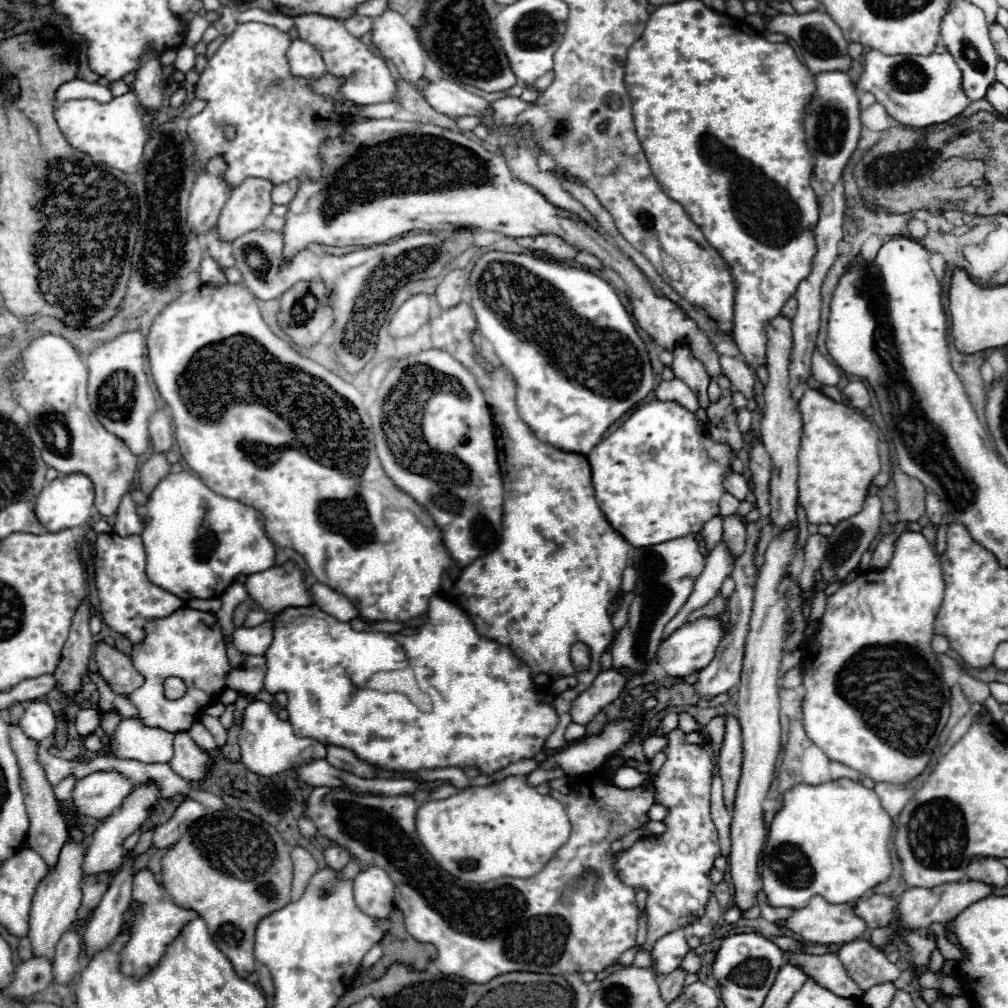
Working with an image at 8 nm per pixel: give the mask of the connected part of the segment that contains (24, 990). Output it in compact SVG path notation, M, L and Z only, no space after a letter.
M30 958L28 962L16 968L14 980L2 990L2 994L8 1000L18 1002L20 998L30 998L36 992L42 992L52 982L54 982L52 964L44 958Z

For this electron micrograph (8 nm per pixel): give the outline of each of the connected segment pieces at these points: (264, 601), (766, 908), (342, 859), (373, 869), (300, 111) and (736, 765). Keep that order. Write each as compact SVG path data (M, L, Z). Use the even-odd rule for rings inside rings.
M292 562L250 574L244 586L248 596L272 616L286 608L308 606L310 602L302 572Z
M758 892L758 894L756 894L756 900L758 900L758 906L760 906L760 910L762 910L762 918L766 918L766 920L770 920L770 922L784 920L788 914L792 914L788 908L774 908L774 906L770 906L764 892Z
M332 844L324 850L324 858L326 858L326 864L332 866L334 870L342 870L348 860L350 860L350 850L344 848L344 846L338 846L338 844Z
M368 866L354 878L358 906L376 918L386 918L394 906L394 886L388 872L380 866Z
M258 22L238 24L234 34L208 60L196 84L196 98L204 98L208 106L188 118L188 136L198 142L196 156L200 164L216 154L226 156L226 178L232 186L238 186L248 176L272 180L274 185L306 176L318 180L320 142L344 134L344 122L340 122L344 118L332 106L332 100L344 98L338 92L340 80L326 74L320 82L314 82L312 90L306 88L304 80L288 74L288 62L284 58L288 46L290 36L278 32L274 26ZM224 124L236 126L234 140L224 138ZM304 136L310 140L304 142Z
M734 716L726 718L726 736L724 736L724 754L718 756L718 772L724 782L724 804L728 810L734 806L734 796L740 780L740 762L742 762L742 734L740 722Z

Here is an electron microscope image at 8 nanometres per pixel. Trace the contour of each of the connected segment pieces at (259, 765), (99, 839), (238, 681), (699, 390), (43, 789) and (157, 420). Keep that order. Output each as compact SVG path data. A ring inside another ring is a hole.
M256 700L246 708L244 726L238 742L242 750L242 764L260 776L274 776L284 770L292 770L294 766L304 766L326 756L326 746L322 742L314 738L298 738L292 732L292 724L288 720L282 720L272 710L272 706L262 700Z
M152 780L134 786L134 790L124 798L122 806L112 816L102 820L100 826L96 828L96 832L92 834L92 842L90 842L90 846L86 850L86 856L84 856L84 872L86 874L100 874L100 872L116 870L122 864L124 854L126 854L124 848L122 848L122 842L130 834L134 834L150 818L150 810L154 806L158 806L158 802L160 802L160 790Z
M246 654L242 664L226 674L226 688L256 696L258 692L264 690L264 676L266 676L266 658Z
M680 346L680 350L674 350L672 370L678 380L682 380L684 384L690 386L690 390L698 396L700 408L706 410L712 402L708 398L710 376L706 374L704 366L700 362L696 362L696 358L692 358L692 354L688 354L688 350L684 350L684 346Z
M10 726L10 744L12 744L12 750L18 758L18 766L22 770L22 790L26 794L26 808L28 808L28 816L30 816L28 846L32 850L36 850L50 868L54 868L58 864L58 856L60 856L64 844L70 842L70 832L68 832L68 826L62 818L60 802L56 800L54 790L52 790L50 782L46 780L44 768L36 760L36 742L26 738L18 726Z
M158 410L150 418L150 438L152 438L152 450L156 454L166 454L172 448L174 434L172 434L172 422L168 410Z

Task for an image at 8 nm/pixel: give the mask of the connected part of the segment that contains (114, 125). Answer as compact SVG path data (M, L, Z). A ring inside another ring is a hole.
M134 92L114 98L110 104L98 104L94 100L70 100L56 108L56 122L74 148L86 152L98 162L106 162L118 170L124 170L126 174L132 174L138 168L140 154L148 138L142 116L138 114L140 102L136 104L136 100L138 98Z

